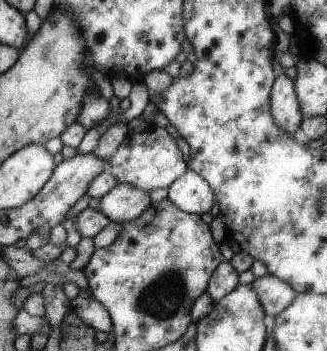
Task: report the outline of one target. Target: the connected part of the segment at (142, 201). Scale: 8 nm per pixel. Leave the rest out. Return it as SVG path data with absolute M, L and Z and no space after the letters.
M128 183L115 184L100 197L99 210L115 223L132 220L150 204L149 193Z

